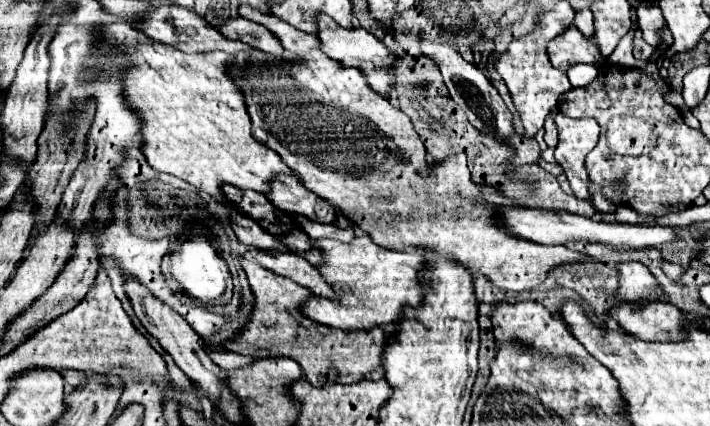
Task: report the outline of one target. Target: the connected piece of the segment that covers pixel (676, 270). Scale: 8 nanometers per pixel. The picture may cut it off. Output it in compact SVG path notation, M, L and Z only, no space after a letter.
M662 261L662 271L674 281L674 283L678 283L680 279L682 279L682 275L684 275L684 267L682 265L678 265L678 263L672 263L672 261Z

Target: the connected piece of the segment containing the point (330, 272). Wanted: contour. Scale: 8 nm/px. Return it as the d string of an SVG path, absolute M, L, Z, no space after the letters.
M368 235L354 237L348 243L334 239L314 239L312 245L322 255L322 261L316 269L336 291L336 299L320 301L316 297L308 297L300 305L300 313L304 317L338 329L372 329L374 325L396 323L400 319L404 303L420 303L420 257L382 249L374 245Z

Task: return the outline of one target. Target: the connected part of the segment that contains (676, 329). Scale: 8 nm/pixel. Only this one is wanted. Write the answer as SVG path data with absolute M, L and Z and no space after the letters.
M648 303L644 309L630 309L628 305L622 305L610 315L618 325L646 341L680 341L686 337L682 327L682 311L668 303Z

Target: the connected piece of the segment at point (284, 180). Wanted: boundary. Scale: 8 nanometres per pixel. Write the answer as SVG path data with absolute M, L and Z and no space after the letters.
M276 175L270 181L270 191L266 197L280 211L292 211L306 219L322 213L322 199L314 193L308 193L308 189L304 189L294 175Z

